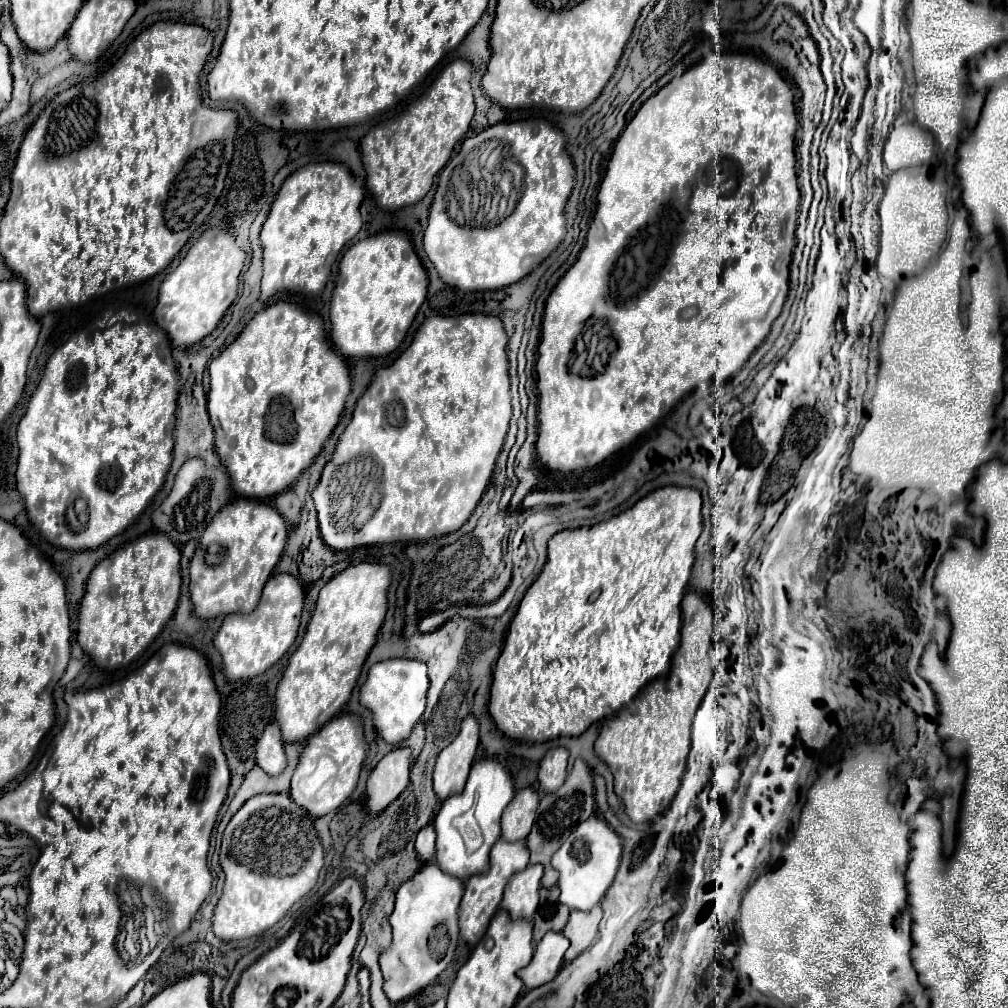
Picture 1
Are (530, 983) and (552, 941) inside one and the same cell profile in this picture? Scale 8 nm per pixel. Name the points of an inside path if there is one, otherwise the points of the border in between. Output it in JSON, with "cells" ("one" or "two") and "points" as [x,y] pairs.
{"cells":"one","points":[[542,964]]}

